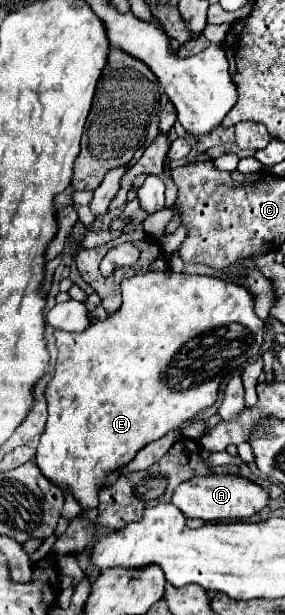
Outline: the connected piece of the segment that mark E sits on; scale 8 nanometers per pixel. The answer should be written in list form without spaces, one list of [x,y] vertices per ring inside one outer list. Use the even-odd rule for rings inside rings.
[[[144,273],[134,275],[130,279],[122,281],[122,307],[110,315],[104,321],[92,323],[82,333],[66,333],[66,331],[54,331],[56,335],[56,347],[58,347],[58,361],[56,361],[56,375],[46,387],[46,401],[48,401],[48,421],[42,431],[38,453],[36,453],[36,465],[40,467],[42,475],[50,479],[54,485],[58,485],[64,493],[72,493],[74,499],[80,503],[82,511],[98,507],[98,493],[108,485],[106,477],[112,473],[118,473],[124,465],[132,461],[132,457],[148,443],[156,441],[158,437],[164,437],[170,429],[180,427],[182,423],[190,421],[196,413],[200,413],[204,407],[210,407],[216,401],[220,381],[236,367],[246,363],[248,359],[256,359],[262,353],[264,343],[264,323],[254,313],[254,297],[236,283],[214,279],[214,277],[200,277],[200,275],[188,275],[188,273]]]

